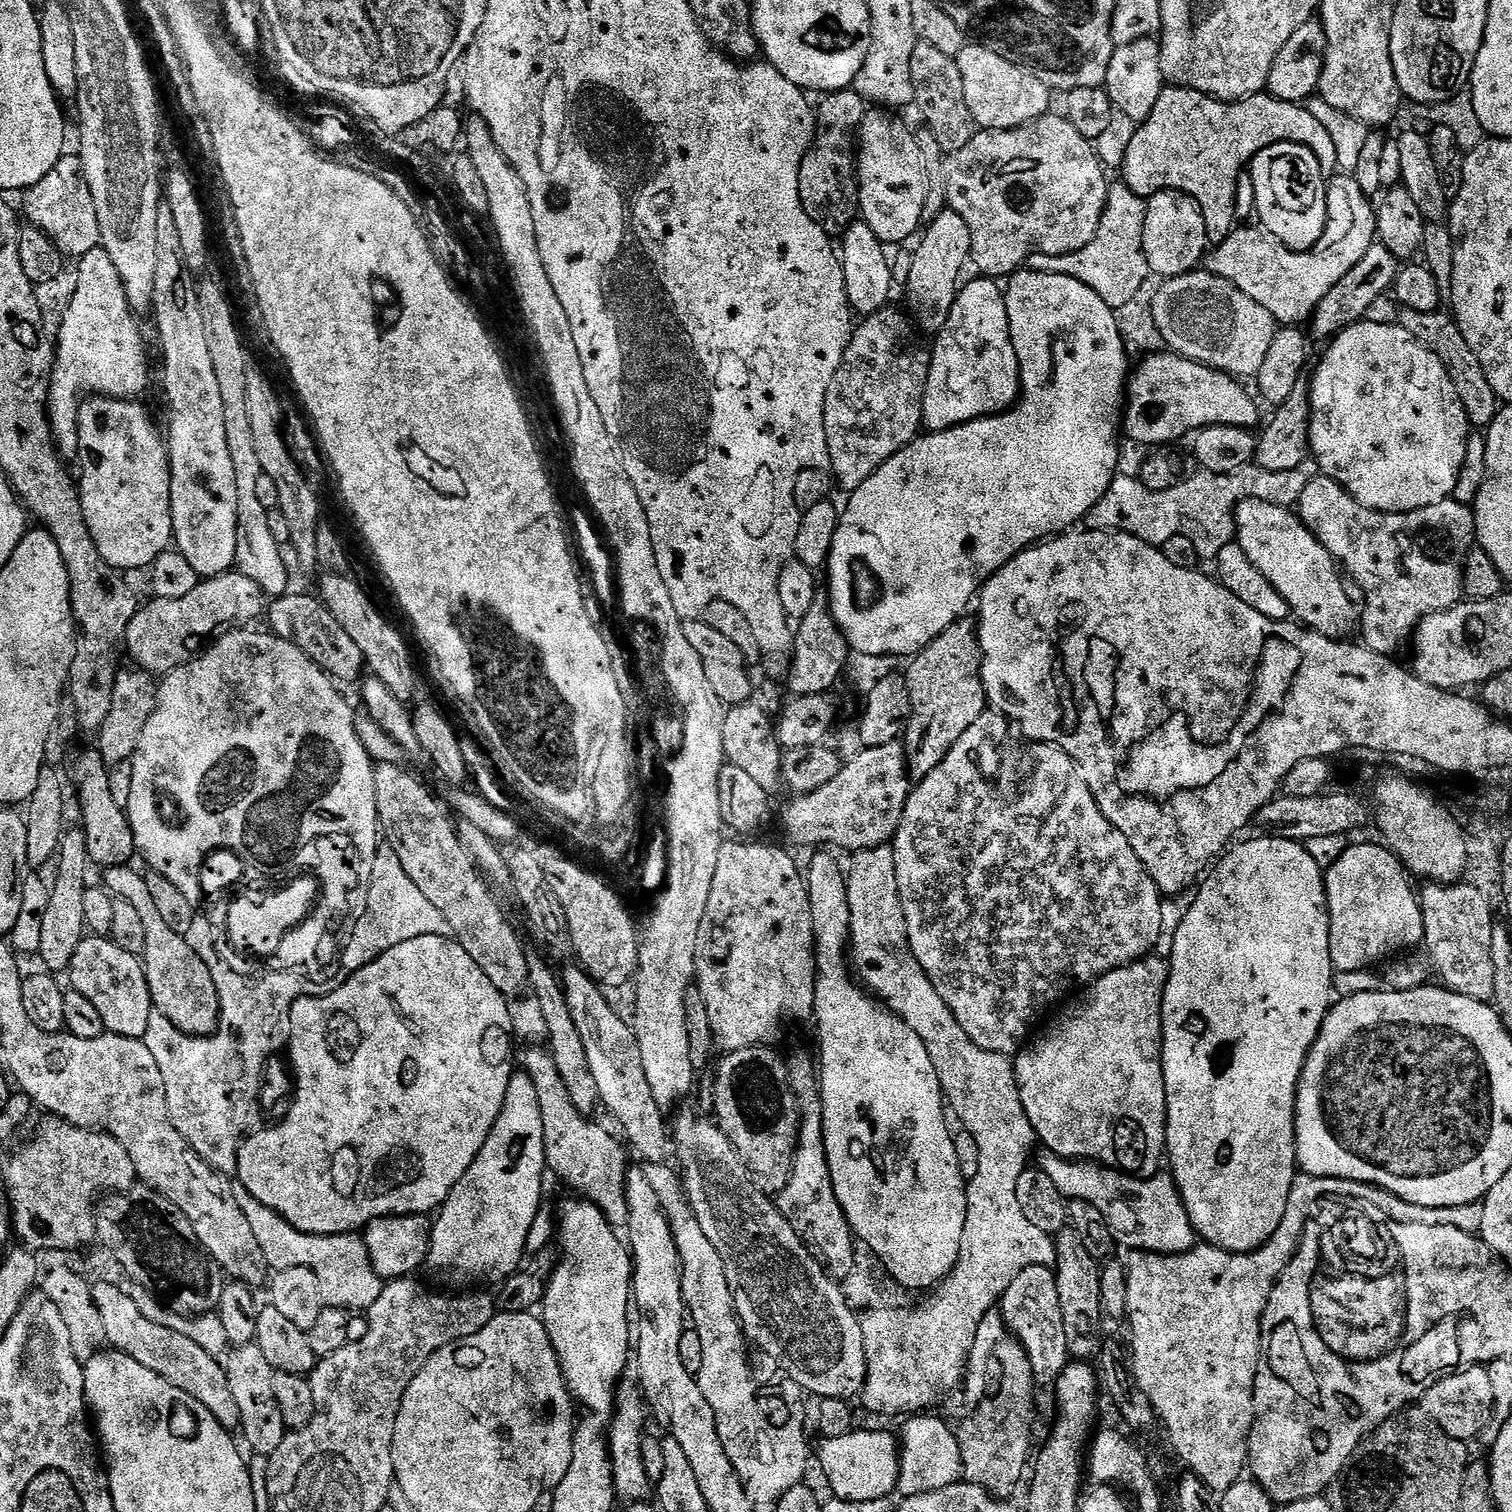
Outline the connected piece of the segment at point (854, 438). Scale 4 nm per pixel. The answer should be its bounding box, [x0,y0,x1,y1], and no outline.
[824,306,932,494]

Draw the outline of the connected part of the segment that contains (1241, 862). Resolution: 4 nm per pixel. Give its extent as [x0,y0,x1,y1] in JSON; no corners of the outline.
[1162,834,1334,1252]

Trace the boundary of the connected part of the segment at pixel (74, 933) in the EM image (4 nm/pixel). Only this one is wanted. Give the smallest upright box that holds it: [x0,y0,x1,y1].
[38,826,88,974]

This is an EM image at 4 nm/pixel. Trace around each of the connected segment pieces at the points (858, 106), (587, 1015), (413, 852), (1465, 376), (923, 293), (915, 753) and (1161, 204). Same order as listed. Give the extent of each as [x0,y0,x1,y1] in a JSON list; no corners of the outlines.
[[798,90,866,238],[562,962,670,1162],[374,764,528,998],[1398,308,1502,430],[906,210,972,334],[902,619,989,782],[1142,192,1210,278]]

